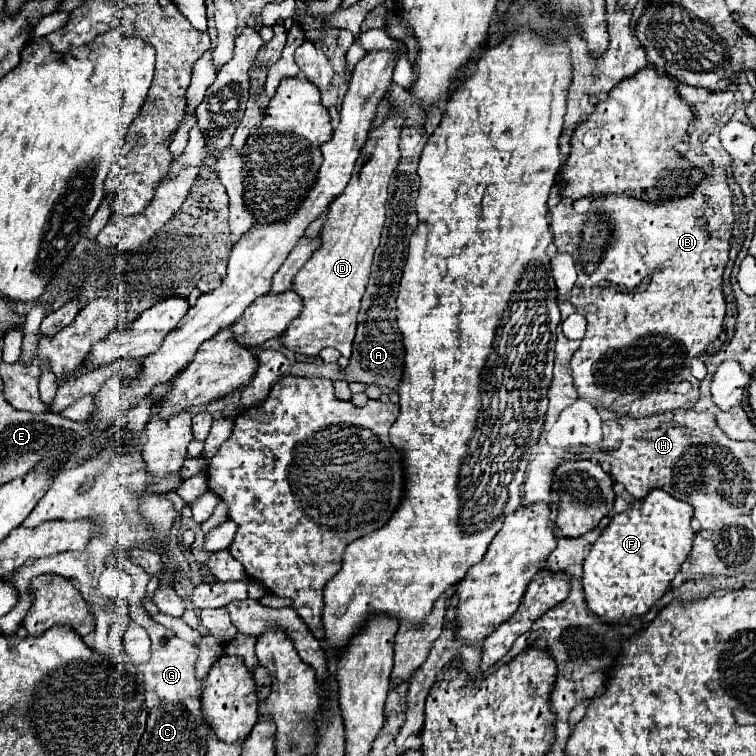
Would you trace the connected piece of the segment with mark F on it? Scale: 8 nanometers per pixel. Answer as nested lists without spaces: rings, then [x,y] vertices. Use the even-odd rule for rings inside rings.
[[[659,488],[651,490],[651,494],[639,500],[639,504],[627,508],[621,514],[615,514],[607,524],[607,528],[597,538],[597,542],[591,546],[583,562],[581,584],[585,590],[587,608],[595,616],[607,616],[607,618],[633,618],[645,614],[669,590],[675,572],[691,552],[693,544],[693,530],[689,526],[691,518],[693,518],[693,508],[689,504],[671,498],[667,492]]]

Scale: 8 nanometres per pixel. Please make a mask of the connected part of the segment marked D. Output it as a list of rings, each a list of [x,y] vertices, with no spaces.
[[[395,112],[383,124],[369,132],[365,146],[355,162],[353,176],[347,188],[333,200],[329,216],[323,224],[323,246],[299,270],[293,280],[293,290],[303,298],[303,310],[283,334],[283,346],[305,356],[317,356],[321,348],[333,346],[341,356],[351,358],[357,312],[361,296],[369,280],[373,254],[379,246],[381,228],[385,222],[385,200],[391,174],[399,162],[399,128],[403,120]]]

